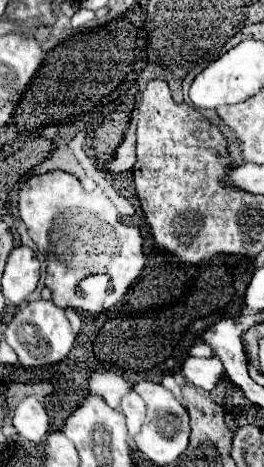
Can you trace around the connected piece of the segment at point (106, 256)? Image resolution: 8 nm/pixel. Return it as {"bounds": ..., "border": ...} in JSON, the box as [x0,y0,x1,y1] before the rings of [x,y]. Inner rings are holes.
{"bounds":[18,170,146,310],"border":[[[54,170],[26,179],[18,198],[18,210],[20,218],[28,226],[30,238],[46,256],[46,286],[52,290],[52,302],[63,309],[80,309],[81,299],[76,298],[76,288],[84,276],[108,274],[110,279],[105,279],[103,293],[106,294],[108,310],[122,301],[122,296],[146,268],[146,254],[142,248],[144,238],[140,228],[120,222],[104,190],[96,188],[94,192],[84,192],[80,180],[72,174]]]}

